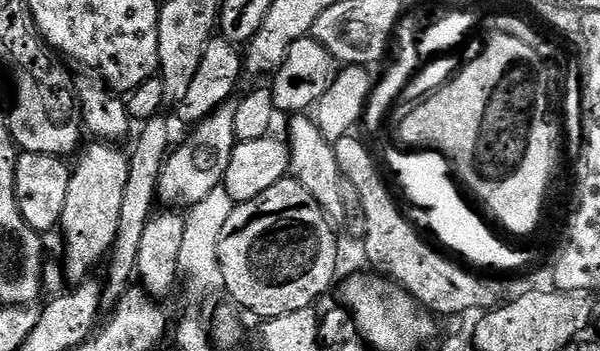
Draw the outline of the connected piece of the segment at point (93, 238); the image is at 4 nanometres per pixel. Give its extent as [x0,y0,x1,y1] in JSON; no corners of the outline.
[59,144,128,283]

